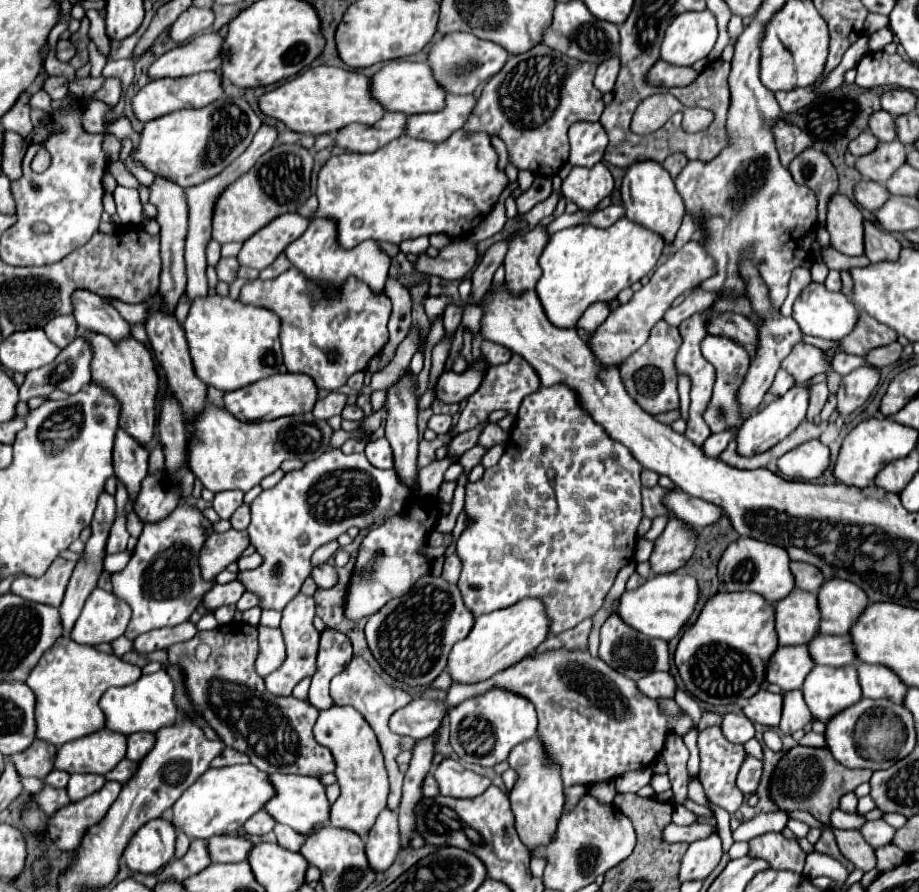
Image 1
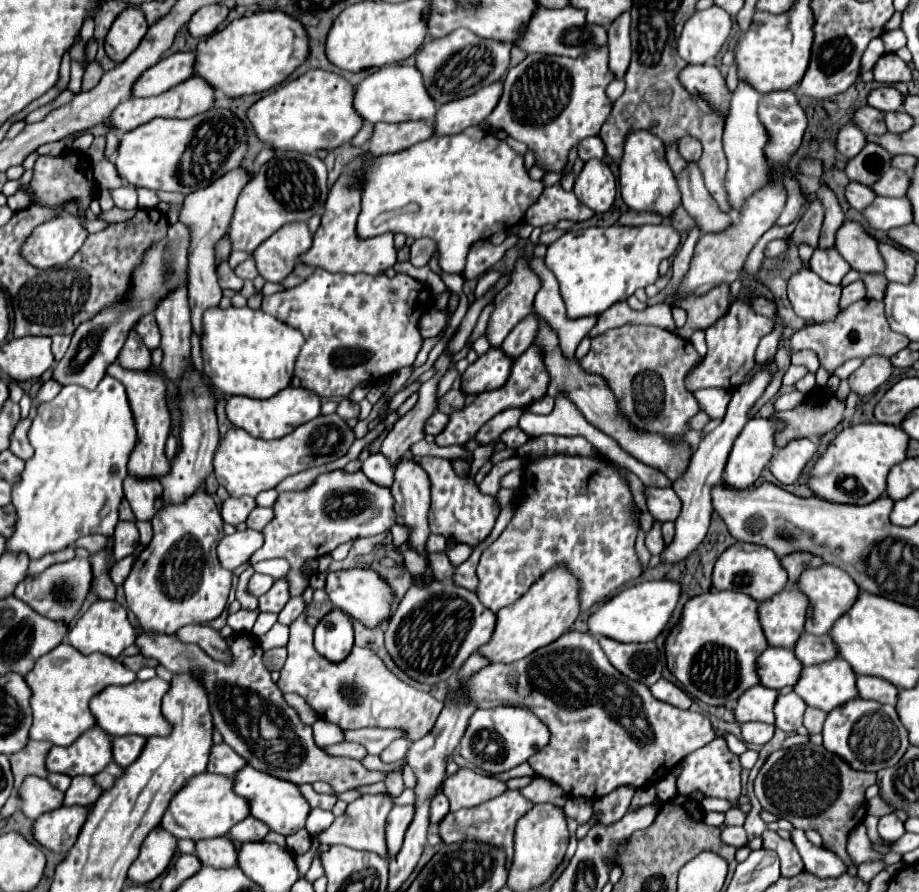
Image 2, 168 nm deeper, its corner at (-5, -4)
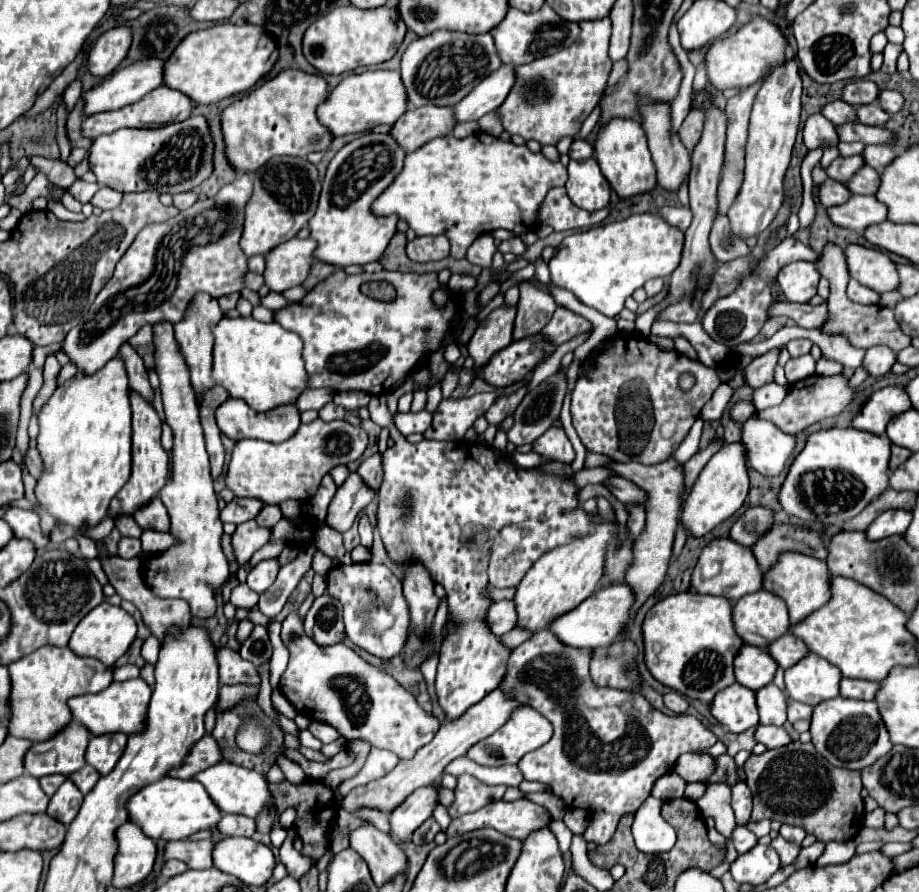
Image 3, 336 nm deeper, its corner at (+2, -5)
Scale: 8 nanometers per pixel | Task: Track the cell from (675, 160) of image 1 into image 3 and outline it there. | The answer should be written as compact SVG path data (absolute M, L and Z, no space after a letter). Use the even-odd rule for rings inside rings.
M693 107L691 111L689 111L689 115L685 117L685 121L683 121L683 125L679 127L679 137L681 137L681 141L683 141L683 145L691 151L695 145L697 145L697 141L699 141L699 135L701 135L701 123L703 123L703 107Z

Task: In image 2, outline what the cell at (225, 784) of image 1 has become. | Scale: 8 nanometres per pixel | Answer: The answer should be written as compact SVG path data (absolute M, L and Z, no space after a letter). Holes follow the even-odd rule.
M204 772L204 776L196 776L190 780L170 802L168 810L162 816L160 826L168 830L176 838L190 838L194 842L204 838L226 836L230 828L242 822L250 814L250 804L246 798L234 792L234 778Z

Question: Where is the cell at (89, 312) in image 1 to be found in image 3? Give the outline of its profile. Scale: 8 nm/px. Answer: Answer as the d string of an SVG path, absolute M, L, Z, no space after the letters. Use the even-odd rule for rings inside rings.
M123 345L119 355L125 359L125 367L127 367L127 375L129 375L129 385L135 393L139 393L145 401L153 403L153 387L149 385L147 379L147 371L145 365L141 361L141 357L135 353L135 349L131 345Z

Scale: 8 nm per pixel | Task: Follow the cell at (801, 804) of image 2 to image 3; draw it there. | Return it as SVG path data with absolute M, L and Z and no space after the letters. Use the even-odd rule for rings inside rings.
M793 741L787 747L751 755L745 761L745 773L745 783L753 791L751 821L779 819L781 823L799 825L823 843L849 841L863 827L861 773L829 765L829 761L815 751L813 743Z

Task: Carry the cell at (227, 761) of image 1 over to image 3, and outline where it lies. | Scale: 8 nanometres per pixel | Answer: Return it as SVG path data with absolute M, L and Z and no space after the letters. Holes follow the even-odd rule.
M203 735L201 741L197 741L189 749L187 757L181 761L181 767L169 769L167 775L177 777L177 779L189 779L195 773L199 773L201 769L207 769L209 765L215 765L217 761L221 761L221 749L219 749L217 741L211 735Z

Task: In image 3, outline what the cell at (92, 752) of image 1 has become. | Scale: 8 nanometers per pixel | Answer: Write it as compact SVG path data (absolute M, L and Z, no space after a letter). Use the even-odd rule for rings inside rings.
M71 721L51 739L33 743L23 757L23 767L37 779L53 773L75 773L85 765L87 745L89 731L79 721Z

